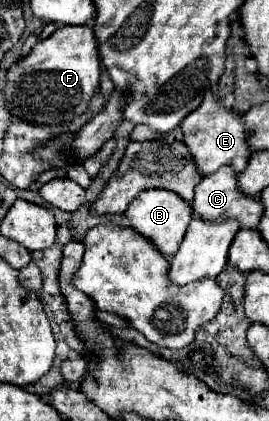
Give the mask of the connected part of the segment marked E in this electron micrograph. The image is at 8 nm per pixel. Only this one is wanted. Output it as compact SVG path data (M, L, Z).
M212 92L204 96L204 102L200 108L196 108L186 120L180 124L184 130L184 144L190 148L194 162L198 164L198 170L202 174L212 174L220 166L232 166L236 172L242 172L250 158L248 148L248 130L242 122L242 114L238 114L232 108L226 108L222 100L218 100Z

